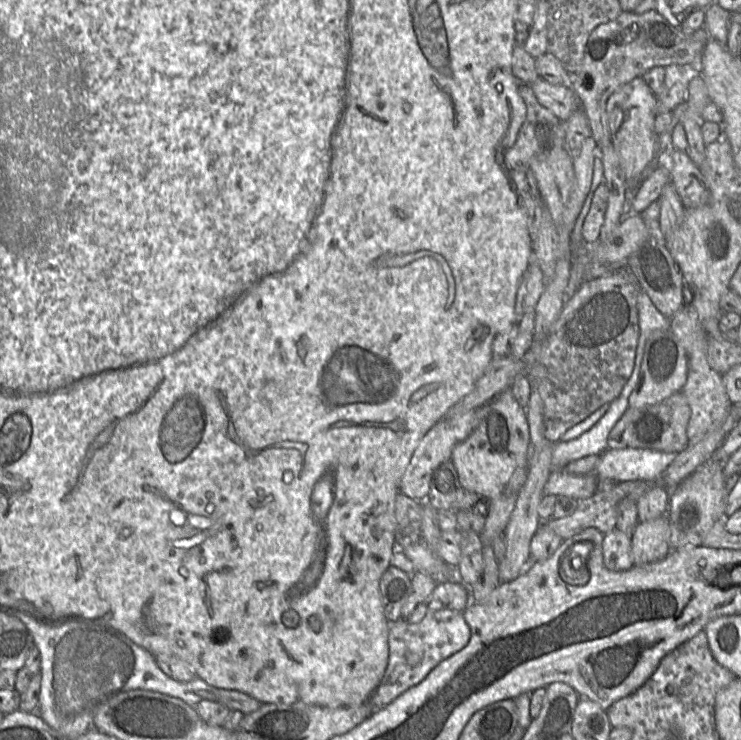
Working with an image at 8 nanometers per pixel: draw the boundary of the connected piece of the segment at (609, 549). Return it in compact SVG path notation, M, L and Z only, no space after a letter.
M614 528L604 536L603 561L612 571L626 571L633 563L631 553L631 536Z

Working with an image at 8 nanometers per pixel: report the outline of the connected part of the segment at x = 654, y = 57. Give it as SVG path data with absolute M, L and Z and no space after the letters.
M657 10L642 14L621 11L616 19L597 26L589 35L580 68L571 74L571 88L586 114L597 146L610 142L606 102L615 90L636 77L642 77L652 67L691 64L697 55L702 54L708 40L705 27L685 33L680 27L673 27Z

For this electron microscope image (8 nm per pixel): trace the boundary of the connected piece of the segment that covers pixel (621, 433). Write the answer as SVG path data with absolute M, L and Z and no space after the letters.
M682 390L653 405L639 408L628 407L610 431L607 448L643 448L679 453L689 444L687 425L690 415L690 406Z

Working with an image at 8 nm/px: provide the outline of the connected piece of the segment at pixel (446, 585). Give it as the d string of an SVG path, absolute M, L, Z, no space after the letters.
M459 579L438 582L429 597L429 610L450 609L463 612L471 602L470 589Z

